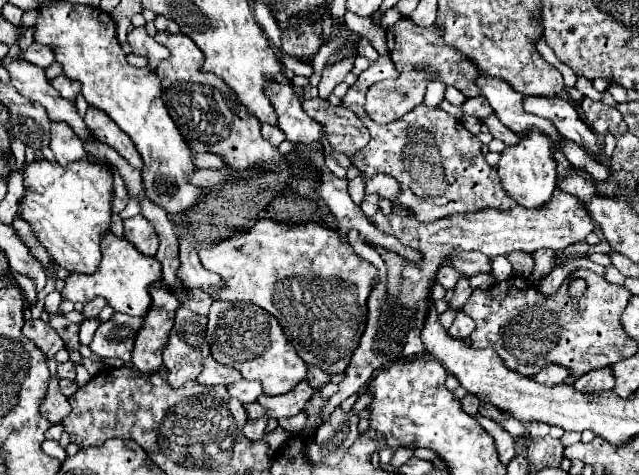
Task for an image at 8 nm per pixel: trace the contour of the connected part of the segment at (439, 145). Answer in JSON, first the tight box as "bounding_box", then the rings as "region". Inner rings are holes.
{"bounding_box":[343,55,515,221],"region":[[[381,55],[375,63],[369,65],[369,69],[365,69],[359,75],[355,85],[351,85],[347,95],[343,97],[343,107],[351,109],[365,123],[371,135],[367,147],[351,157],[353,165],[357,165],[357,169],[365,175],[377,175],[377,173],[393,175],[401,183],[397,203],[409,209],[417,221],[437,221],[453,213],[473,213],[489,207],[501,211],[515,207],[515,201],[501,187],[501,179],[497,171],[493,171],[493,167],[485,161],[481,153],[481,141],[445,111],[437,107],[433,109],[427,105],[419,105],[403,119],[393,121],[391,127],[379,127],[363,113],[363,97],[367,89],[375,81],[397,75],[399,73],[393,67],[389,55]],[[433,137],[435,143],[429,145],[427,139],[433,141]]]}

